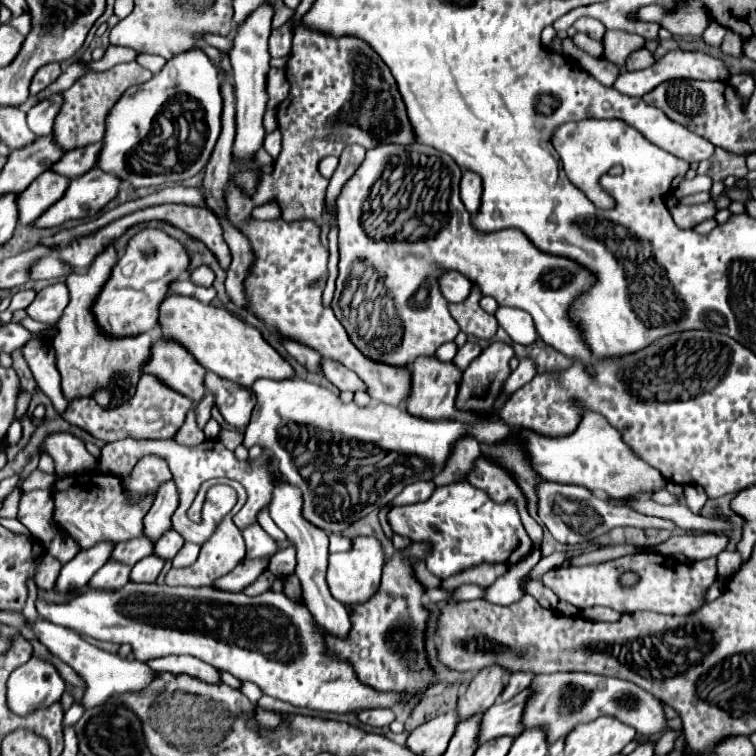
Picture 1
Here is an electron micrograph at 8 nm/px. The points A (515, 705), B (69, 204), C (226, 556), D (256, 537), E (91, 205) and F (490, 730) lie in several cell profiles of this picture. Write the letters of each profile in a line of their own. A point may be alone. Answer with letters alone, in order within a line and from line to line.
A F
B E
C
D

